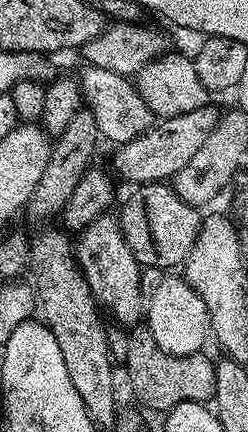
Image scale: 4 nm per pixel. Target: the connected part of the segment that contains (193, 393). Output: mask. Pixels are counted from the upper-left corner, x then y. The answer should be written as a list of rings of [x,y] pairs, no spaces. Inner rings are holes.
[[[139,327],[132,333],[135,334],[127,345],[125,367],[129,385],[135,392],[136,399],[145,408],[169,411],[181,403],[207,403],[214,398],[217,387],[215,361],[207,358],[206,352],[190,353],[188,357],[175,357],[156,343],[150,329]]]

